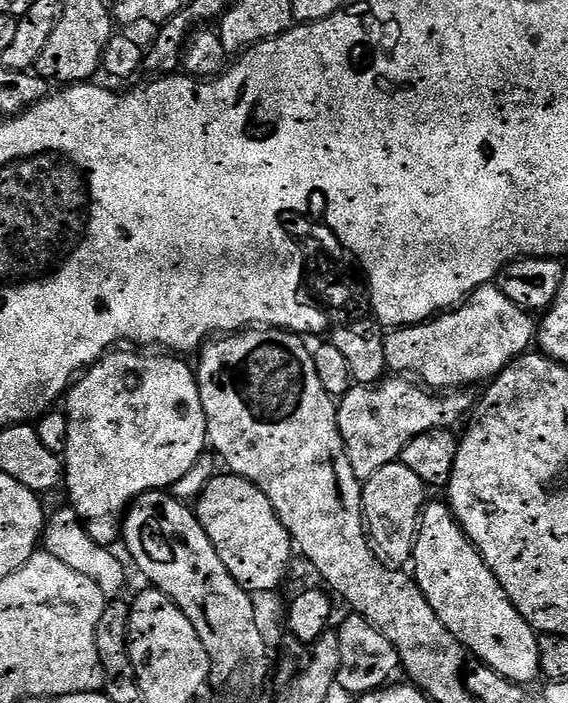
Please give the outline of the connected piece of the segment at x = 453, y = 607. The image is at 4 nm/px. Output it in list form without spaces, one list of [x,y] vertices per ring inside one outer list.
[[[447,503],[425,504],[411,563],[416,564],[416,585],[422,594],[426,594],[426,602],[434,606],[438,622],[442,622],[442,626],[458,638],[465,650],[471,655],[473,652],[481,665],[493,668],[498,674],[509,676],[519,684],[532,686],[541,679],[540,636],[536,629],[529,626],[526,618],[514,610],[514,602],[506,598],[506,590],[502,590],[480,551],[461,530]]]

